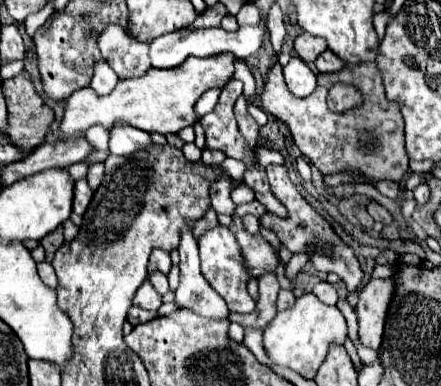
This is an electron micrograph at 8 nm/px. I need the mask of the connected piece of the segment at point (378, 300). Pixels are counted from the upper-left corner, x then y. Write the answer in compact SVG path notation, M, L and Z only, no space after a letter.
M372 278L360 292L356 314L360 324L360 342L378 350L384 334L386 310L394 294L394 278Z

